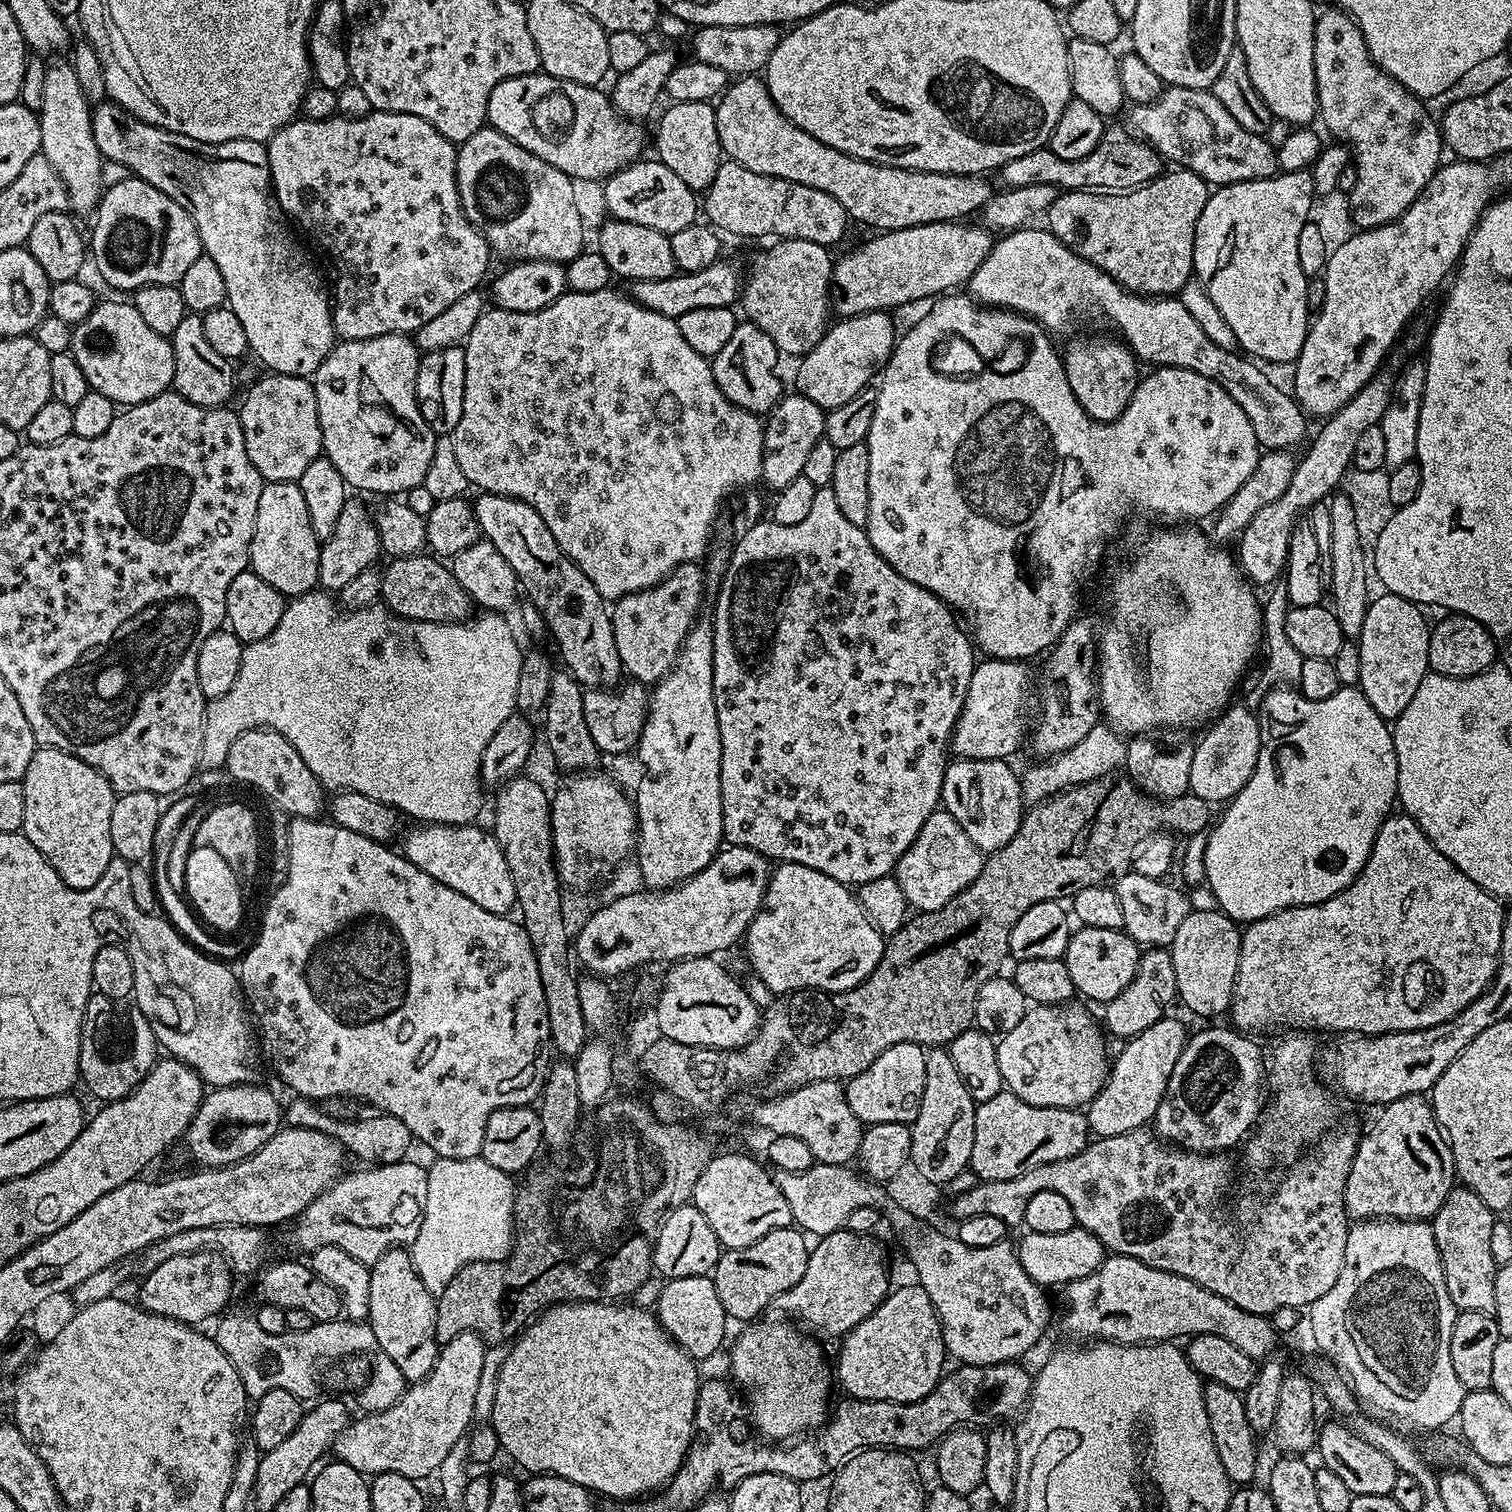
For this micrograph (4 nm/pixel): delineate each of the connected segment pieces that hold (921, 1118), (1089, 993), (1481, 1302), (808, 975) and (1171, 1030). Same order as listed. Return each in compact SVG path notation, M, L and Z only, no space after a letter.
M933 1047L926 1055L922 1106L918 1106L918 1118L910 1125L912 1141L908 1159L915 1175L946 1186L950 1178L962 1174L971 1165L976 1106L977 1101L972 1099L970 1090L966 1090L966 1082L962 1082L962 1074L958 1074L958 1066L954 1066L948 1051Z
M1077 927L1068 939L1063 954L1066 970L1070 970L1070 982L1074 982L1077 993L1085 1001L1097 1000L1100 1006L1118 998L1134 978L1142 948L1123 930Z
M1453 1186L1442 1206L1431 1217L1434 1242L1438 1242L1438 1254L1442 1258L1442 1270L1446 1278L1446 1290L1450 1290L1450 1302L1461 1312L1486 1312L1494 1310L1494 1274L1498 1265L1490 1251L1490 1234L1498 1216L1474 1194L1474 1190Z
M791 862L777 863L771 869L768 878L768 889L764 895L764 900L760 904L758 914L750 922L746 937L748 960L752 963L751 971L759 980L766 982L766 986L770 986L772 992L777 994L787 994L801 990L815 990L820 994L825 994L824 992L828 992L827 994L849 992L851 988L858 986L870 975L874 970L874 966L878 966L878 962L884 953L885 943L885 937L881 936L880 931L868 921L868 915L862 910L857 893L849 885L838 882L834 878L829 878L827 874L818 874L818 870L810 870L810 866L802 866L801 864L793 864Z
M1168 1014L1163 1020L1154 1022L1150 1030L1142 1030L1142 1034L1131 1037L1117 1056L1115 1053L1108 1081L1086 1106L1088 1131L1093 1137L1126 1134L1155 1121L1156 1111L1170 1082L1170 1074L1174 1074L1174 1062L1178 1062L1178 1054L1182 1054L1189 1035L1189 1029L1184 1029L1183 1022Z

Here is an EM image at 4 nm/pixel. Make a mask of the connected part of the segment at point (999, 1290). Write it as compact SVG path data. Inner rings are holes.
M818 1164L810 1166L805 1172L776 1172L774 1176L778 1190L790 1206L790 1214L795 1227L819 1238L839 1232L845 1227L854 1210L862 1206L877 1208L894 1231L900 1235L904 1248L908 1251L908 1260L916 1271L915 1279L930 1294L930 1302L940 1319L940 1329L944 1331L944 1346L949 1357L952 1356L961 1365L1006 1364L1019 1361L1040 1339L1052 1320L1052 1304L1041 1285L1036 1284L1030 1274L1022 1268L1022 1262L1016 1248L1007 1239L994 1246L966 1246L966 1242L956 1239L955 1235L939 1232L931 1228L928 1222L922 1222L914 1214L908 1213L891 1200L888 1189L883 1183L868 1179L855 1167L843 1164Z

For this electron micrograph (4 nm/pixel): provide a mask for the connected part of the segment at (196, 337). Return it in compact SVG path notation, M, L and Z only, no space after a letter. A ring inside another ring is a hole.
M185 314L178 322L178 330L170 337L174 350L174 378L172 388L190 402L203 408L219 408L229 403L232 396L233 361L222 358L222 354L211 348L210 341L202 331L200 316Z

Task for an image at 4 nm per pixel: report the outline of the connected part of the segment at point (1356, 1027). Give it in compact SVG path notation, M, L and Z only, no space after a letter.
M1393 814L1382 822L1378 830L1378 838L1374 838L1374 846L1370 850L1370 858L1366 866L1354 878L1346 890L1334 894L1321 904L1307 904L1301 908L1287 908L1281 912L1270 914L1261 920L1255 920L1240 933L1240 957L1238 958L1238 974L1232 995L1230 1009L1231 1027L1245 1033L1268 1032L1271 1028L1288 1028L1284 1030L1312 1030L1308 1028L1325 1028L1328 1034L1359 1034L1362 1036L1381 1036L1391 1032L1409 1032L1410 1030L1426 1030L1430 1026L1438 1026L1450 1018L1457 1016L1474 998L1478 998L1488 990L1496 977L1496 967L1500 961L1502 946L1502 926L1504 925L1505 905L1491 896L1478 882L1470 882L1458 866L1451 864L1426 838L1426 834L1414 822L1414 818L1403 814Z

